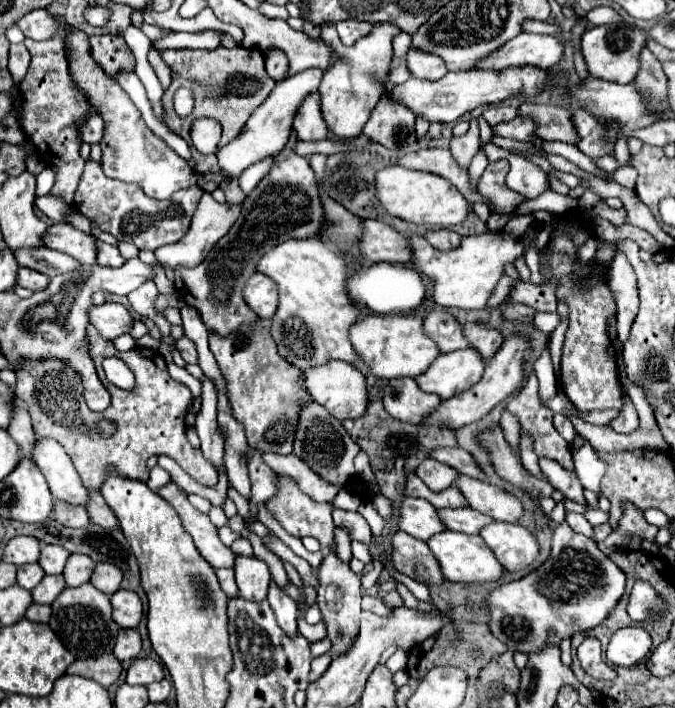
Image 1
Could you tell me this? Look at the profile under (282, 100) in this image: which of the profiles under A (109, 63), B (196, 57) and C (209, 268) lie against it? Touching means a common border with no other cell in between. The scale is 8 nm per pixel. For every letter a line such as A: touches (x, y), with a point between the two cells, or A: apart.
A: apart
B: touches (249, 118)
C: touches (286, 142)

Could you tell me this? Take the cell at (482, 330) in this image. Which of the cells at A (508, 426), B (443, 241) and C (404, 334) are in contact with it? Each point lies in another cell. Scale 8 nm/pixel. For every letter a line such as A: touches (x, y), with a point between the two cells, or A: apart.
A: apart
B: apart
C: apart

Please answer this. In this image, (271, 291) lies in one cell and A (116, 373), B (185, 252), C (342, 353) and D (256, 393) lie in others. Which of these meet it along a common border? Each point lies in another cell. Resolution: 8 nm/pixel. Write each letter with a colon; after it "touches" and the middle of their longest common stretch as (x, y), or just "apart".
A: apart
B: apart
C: touches (277, 288)
D: touches (264, 318)

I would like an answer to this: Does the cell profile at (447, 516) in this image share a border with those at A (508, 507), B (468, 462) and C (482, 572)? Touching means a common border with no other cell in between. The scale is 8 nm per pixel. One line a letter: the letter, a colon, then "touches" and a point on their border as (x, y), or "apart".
A: touches (481, 512)
B: apart
C: touches (461, 532)

